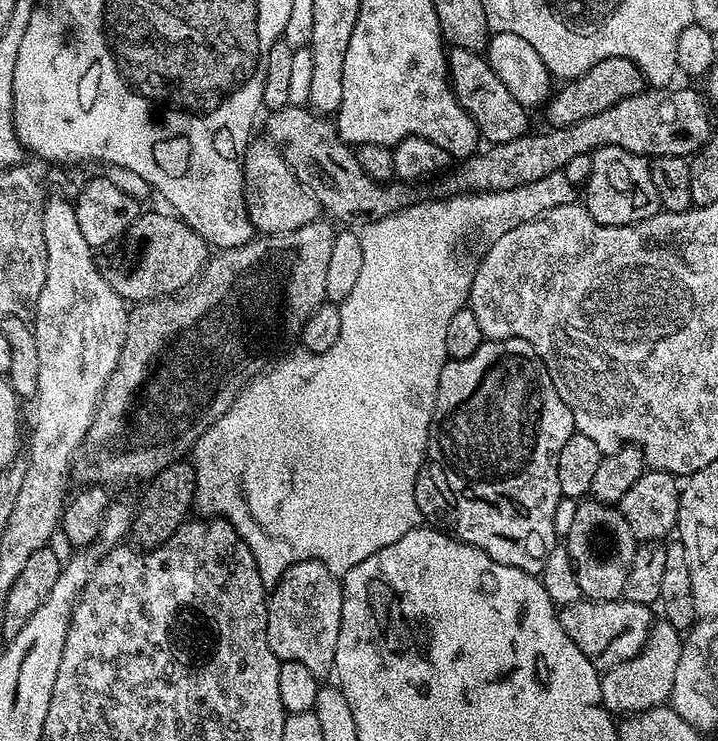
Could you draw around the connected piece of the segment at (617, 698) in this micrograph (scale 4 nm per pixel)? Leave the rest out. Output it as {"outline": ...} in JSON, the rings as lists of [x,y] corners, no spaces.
{"outline":[[[663,618],[653,623],[644,649],[634,658],[607,669],[600,677],[604,709],[613,717],[623,718],[633,712],[667,705],[672,699],[674,674],[678,671],[678,658],[682,658],[682,633]]]}

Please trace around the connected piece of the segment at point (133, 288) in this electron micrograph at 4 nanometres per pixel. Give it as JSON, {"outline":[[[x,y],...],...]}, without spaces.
{"outline":[[[141,211],[126,233],[128,260],[116,260],[113,264],[103,265],[105,278],[125,302],[158,300],[162,296],[174,296],[183,292],[203,272],[210,259],[210,248],[204,243],[204,239],[185,220],[165,212]]]}

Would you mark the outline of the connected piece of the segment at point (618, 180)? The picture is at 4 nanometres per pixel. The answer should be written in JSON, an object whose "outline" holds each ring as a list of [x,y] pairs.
{"outline":[[[598,148],[591,153],[591,158],[592,169],[588,183],[582,188],[582,203],[599,224],[626,226],[634,222],[642,222],[646,218],[650,218],[655,212],[661,211],[658,189],[652,181],[652,166],[645,157],[635,156],[621,148]]]}

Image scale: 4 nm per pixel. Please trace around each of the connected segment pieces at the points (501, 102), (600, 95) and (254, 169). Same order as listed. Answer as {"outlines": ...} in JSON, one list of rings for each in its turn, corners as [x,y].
{"outlines":[[[[452,48],[447,53],[447,58],[448,78],[452,82],[452,93],[455,94],[456,101],[462,106],[462,110],[466,110],[470,118],[474,118],[481,137],[489,145],[510,142],[529,131],[529,109],[523,108],[514,98],[514,94],[510,94],[506,86],[502,86],[498,74],[494,74],[494,70],[483,55],[461,48]]],[[[606,58],[584,76],[578,76],[563,85],[564,89],[553,91],[547,105],[548,124],[553,128],[570,126],[574,122],[582,122],[582,118],[594,118],[594,114],[602,114],[610,106],[622,102],[622,98],[630,98],[634,94],[644,91],[646,77],[642,69],[630,58]]],[[[256,138],[244,151],[244,201],[248,220],[260,234],[275,234],[298,230],[310,222],[321,219],[322,209],[314,194],[302,186],[302,182],[286,166],[282,154],[277,152],[267,139]]]]}

